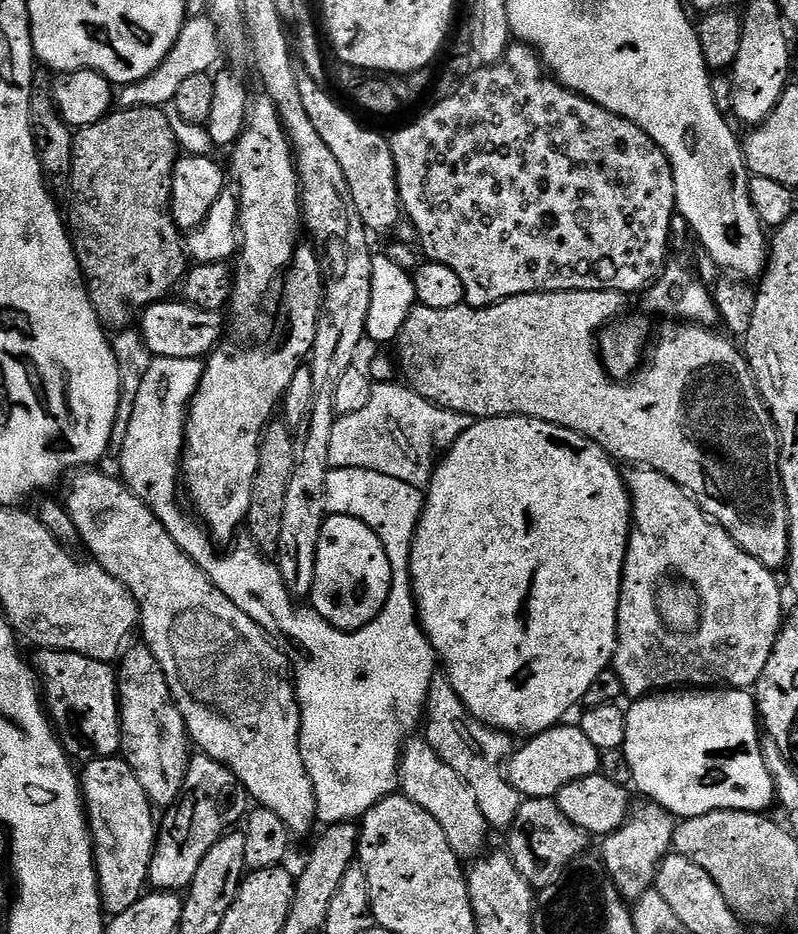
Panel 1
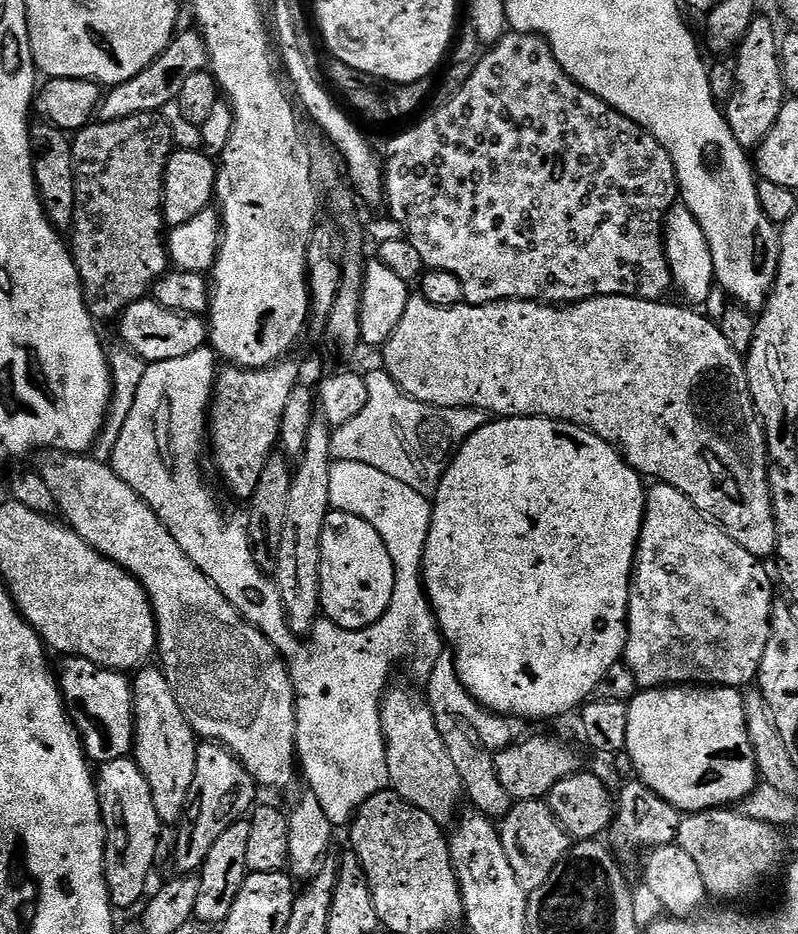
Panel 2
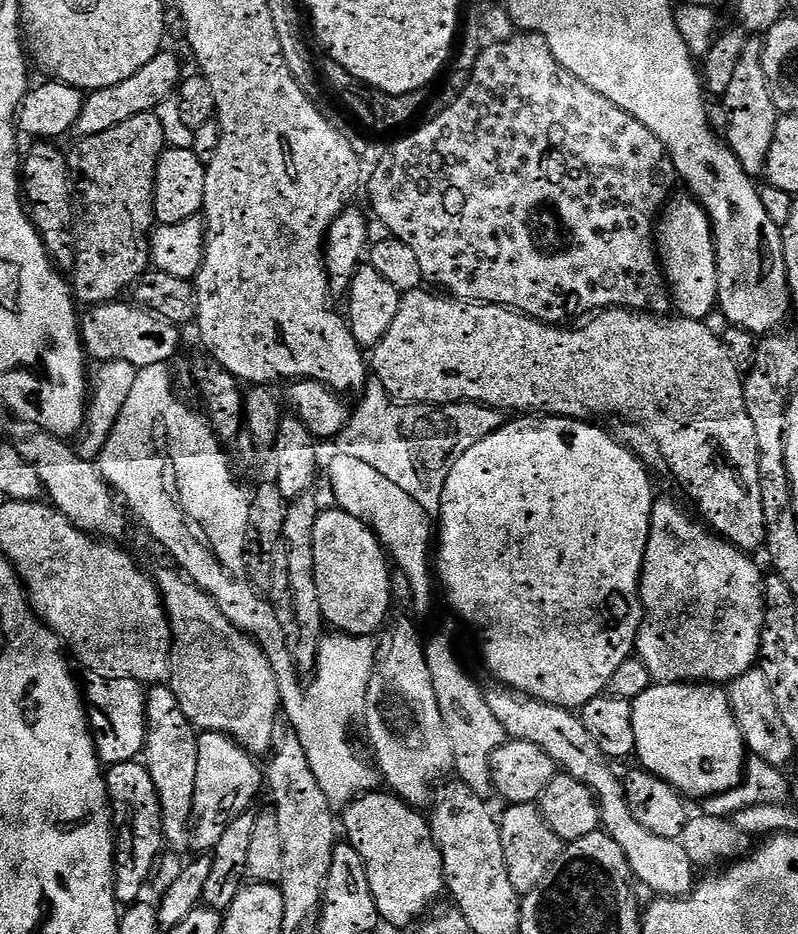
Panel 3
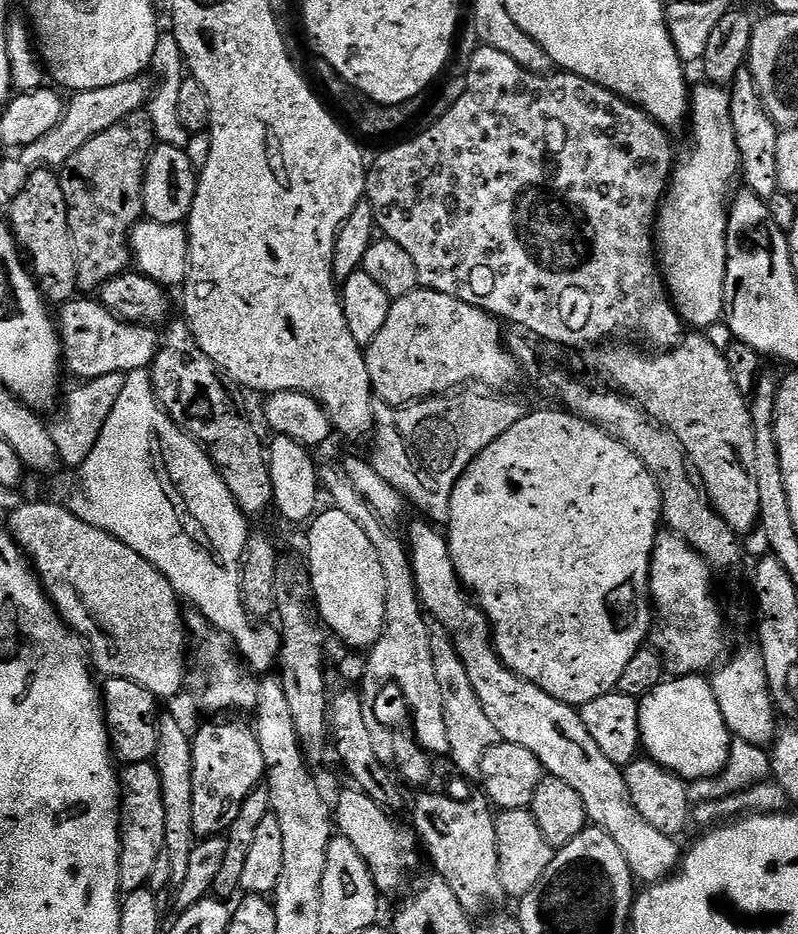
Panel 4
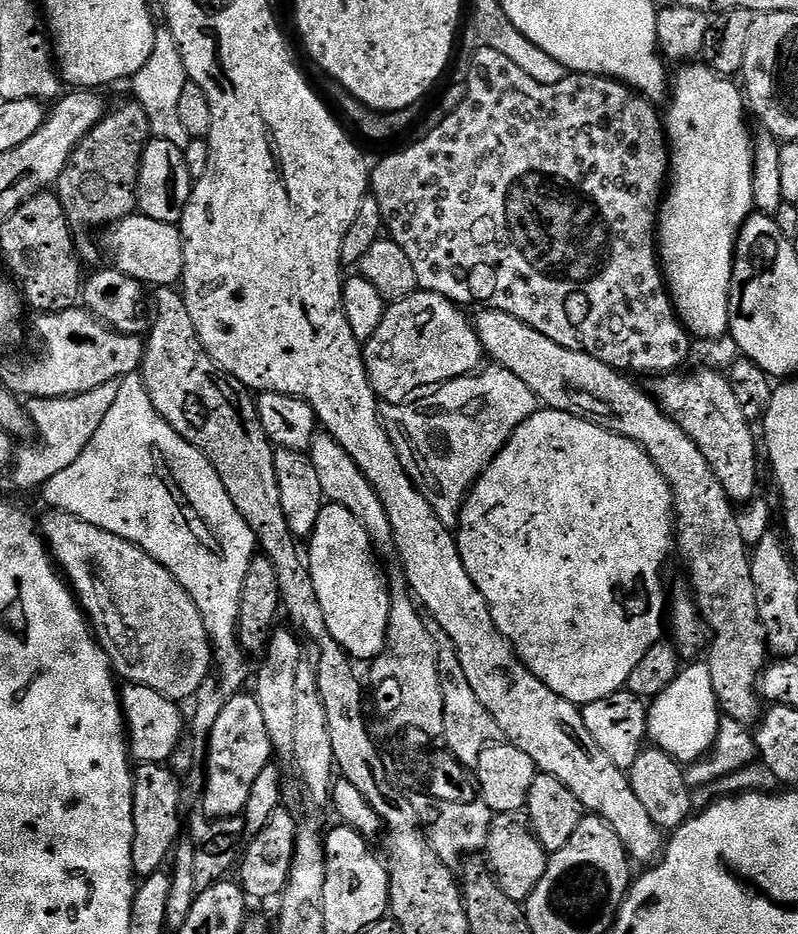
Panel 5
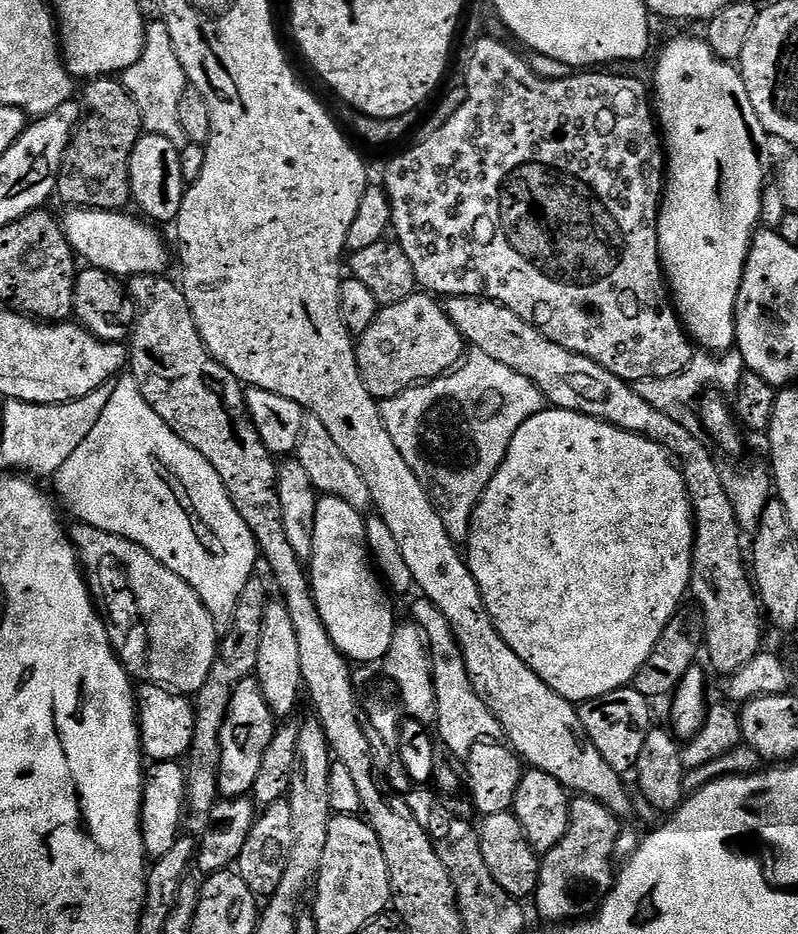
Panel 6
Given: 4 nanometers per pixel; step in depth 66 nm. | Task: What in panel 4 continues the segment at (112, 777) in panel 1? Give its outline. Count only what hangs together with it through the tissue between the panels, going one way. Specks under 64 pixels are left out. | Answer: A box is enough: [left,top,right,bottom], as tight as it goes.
[119,763,166,893]

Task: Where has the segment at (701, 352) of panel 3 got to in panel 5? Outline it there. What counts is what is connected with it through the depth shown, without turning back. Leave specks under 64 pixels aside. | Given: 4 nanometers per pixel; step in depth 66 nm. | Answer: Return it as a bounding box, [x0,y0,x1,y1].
[362,290,757,502]

